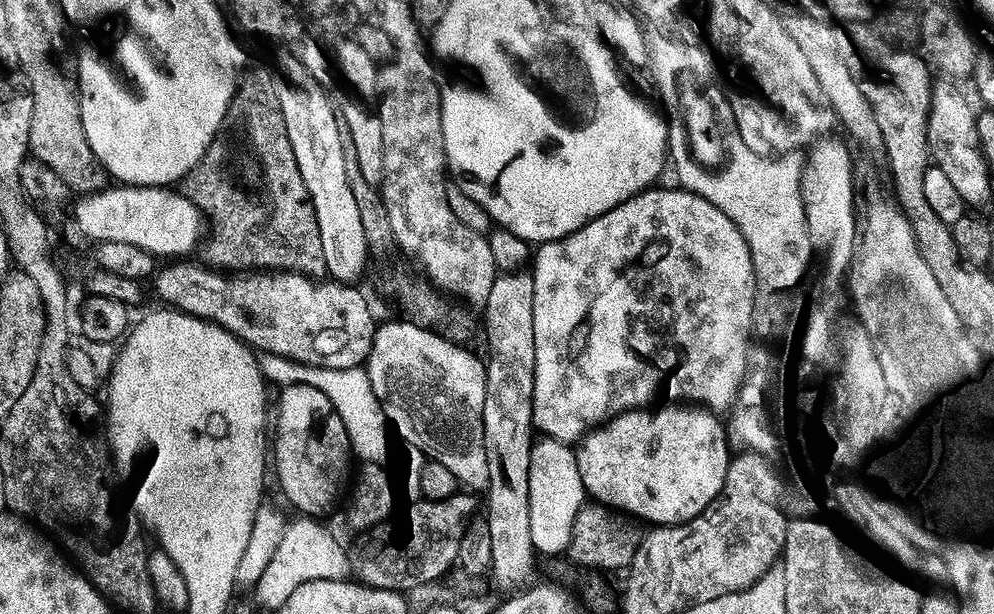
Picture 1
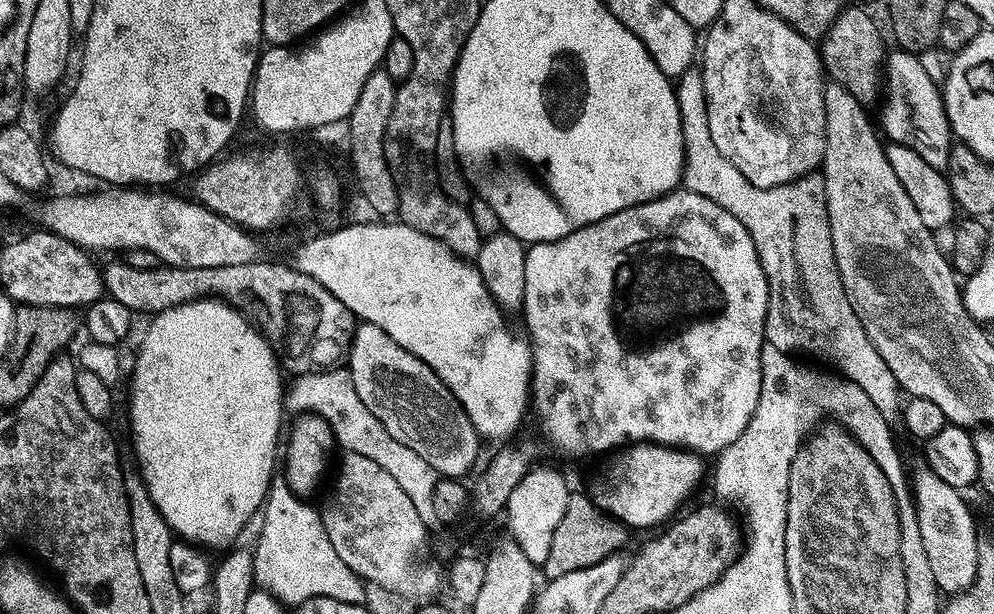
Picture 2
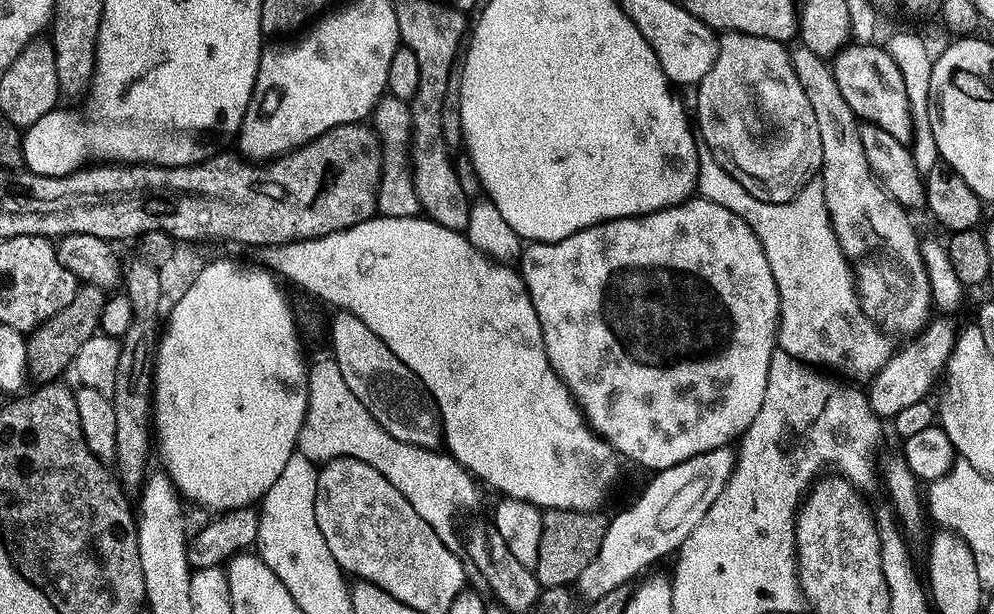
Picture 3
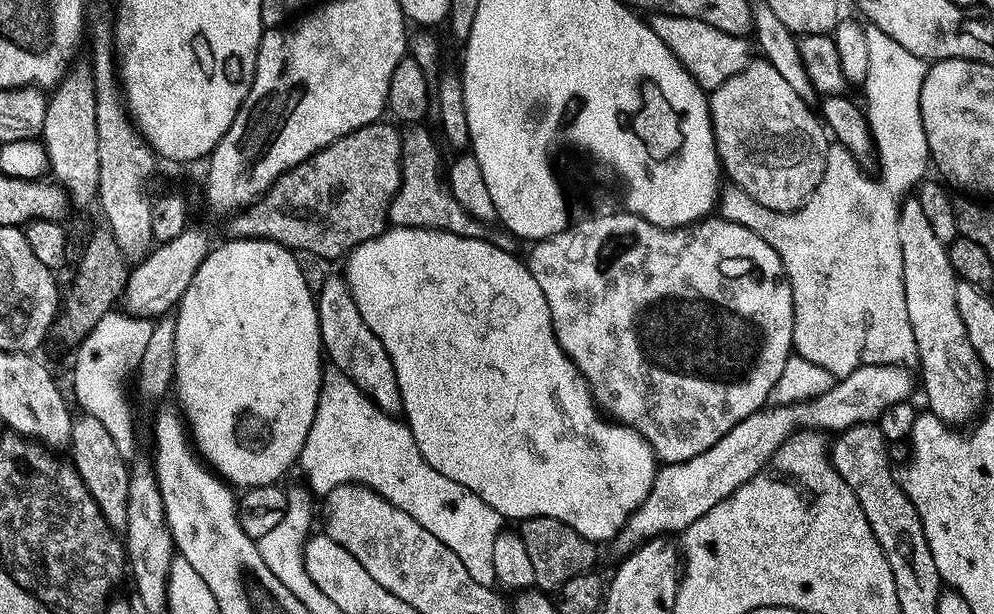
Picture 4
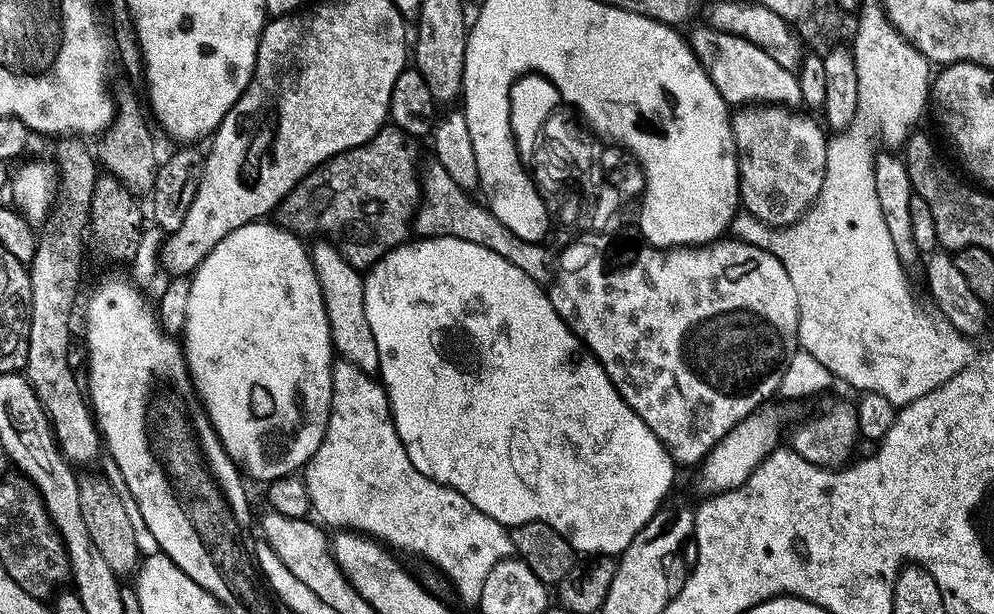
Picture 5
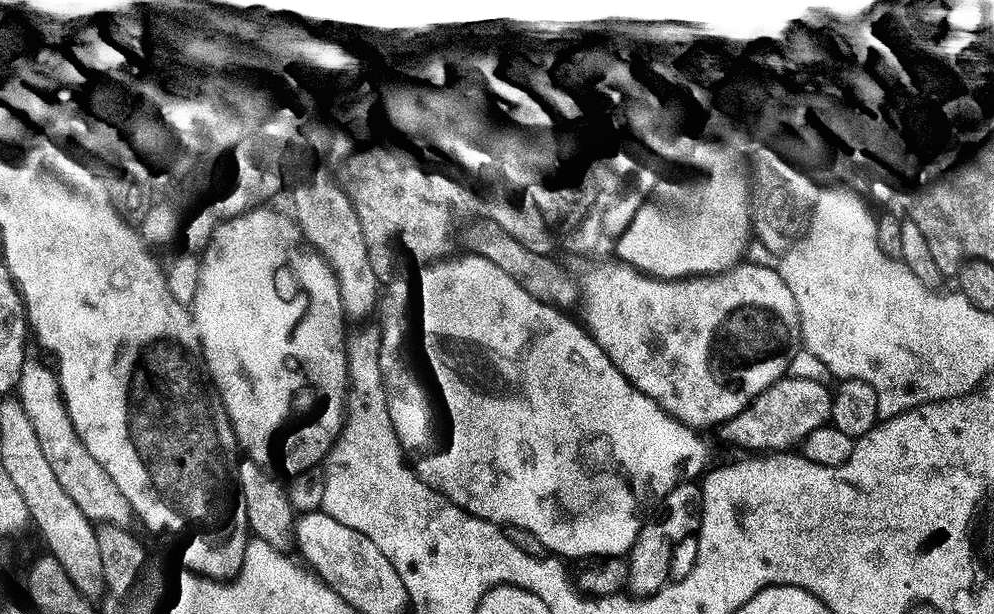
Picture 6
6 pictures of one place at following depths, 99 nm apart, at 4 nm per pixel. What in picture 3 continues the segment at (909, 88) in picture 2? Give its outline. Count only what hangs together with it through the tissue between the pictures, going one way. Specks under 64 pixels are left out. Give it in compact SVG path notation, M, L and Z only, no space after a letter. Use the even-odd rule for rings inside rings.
M852 42L831 57L830 63L834 82L838 82L842 98L846 98L850 110L857 118L881 127L903 142L913 139L914 117L912 107L908 104L908 96L904 93L906 82L902 70L898 70L887 47L876 42L868 45Z

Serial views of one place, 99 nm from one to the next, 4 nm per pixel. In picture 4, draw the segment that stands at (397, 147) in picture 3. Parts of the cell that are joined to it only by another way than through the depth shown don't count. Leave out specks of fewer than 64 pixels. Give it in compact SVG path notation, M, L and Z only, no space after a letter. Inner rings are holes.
M409 123L400 132L400 191L388 207L388 219L397 228L437 228L459 236L481 235L482 228L452 196L442 179L440 152L423 123Z

